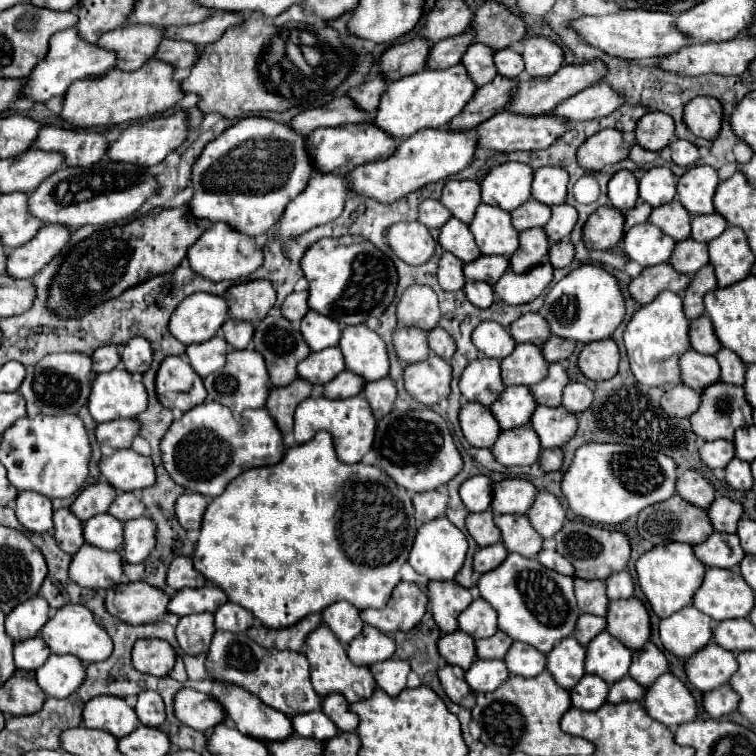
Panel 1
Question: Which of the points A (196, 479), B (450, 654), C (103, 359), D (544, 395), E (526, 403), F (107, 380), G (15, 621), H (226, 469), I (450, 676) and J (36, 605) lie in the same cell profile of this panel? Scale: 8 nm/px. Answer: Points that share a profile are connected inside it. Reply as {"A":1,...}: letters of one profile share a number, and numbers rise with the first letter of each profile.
{"A":1,"B":2,"C":3,"D":4,"E":5,"F":6,"G":7,"H":1,"I":8,"J":7}

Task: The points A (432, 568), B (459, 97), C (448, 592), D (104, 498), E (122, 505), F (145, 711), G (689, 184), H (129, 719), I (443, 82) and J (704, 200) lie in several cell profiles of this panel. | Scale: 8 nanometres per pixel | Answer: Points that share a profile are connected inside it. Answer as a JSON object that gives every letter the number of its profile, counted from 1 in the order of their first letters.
{"A":1,"B":2,"C":3,"D":4,"E":5,"F":6,"G":7,"H":8,"I":2,"J":7}

